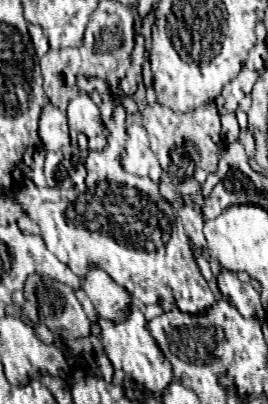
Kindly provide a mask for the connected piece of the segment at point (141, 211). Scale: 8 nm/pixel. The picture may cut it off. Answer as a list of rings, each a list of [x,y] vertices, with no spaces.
[[[118,104],[112,118],[112,134],[108,146],[102,152],[90,152],[86,160],[86,198],[50,198],[44,200],[38,188],[22,188],[16,202],[22,204],[26,214],[40,226],[46,248],[56,254],[76,276],[84,276],[88,264],[96,264],[108,272],[108,276],[128,290],[132,298],[150,304],[150,280],[136,280],[138,276],[156,276],[164,280],[160,284],[160,296],[171,301],[182,312],[202,312],[210,308],[216,298],[208,288],[200,268],[196,264],[190,240],[172,208],[174,216],[166,214],[158,206],[170,206],[150,178],[128,174],[120,166],[120,152],[124,150],[124,118],[126,110]]]

